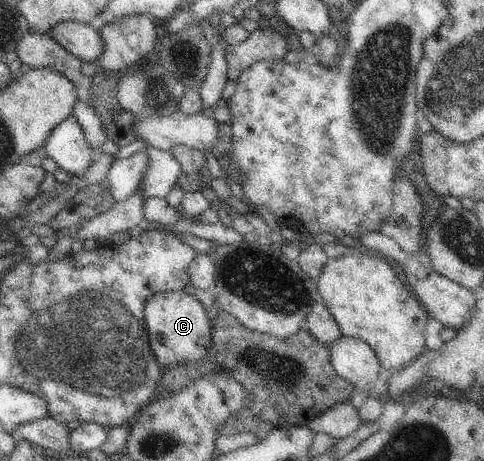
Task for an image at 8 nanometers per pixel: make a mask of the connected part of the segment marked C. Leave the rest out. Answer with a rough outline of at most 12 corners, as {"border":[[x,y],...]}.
{"border":[[184,290],[144,306],[161,367],[200,361],[212,347],[209,309]]}

